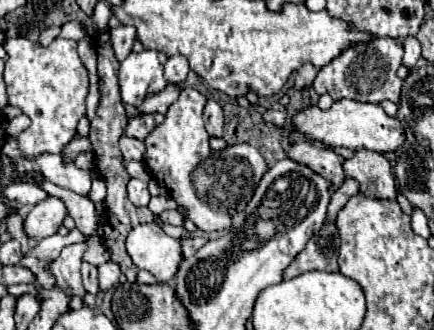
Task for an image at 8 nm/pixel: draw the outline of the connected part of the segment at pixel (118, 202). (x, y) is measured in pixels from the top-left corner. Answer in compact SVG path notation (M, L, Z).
M108 29L104 33L100 33L98 37L94 37L94 49L98 53L98 75L102 79L102 87L100 87L100 105L96 111L94 121L90 123L90 143L92 143L92 153L94 153L94 169L98 173L98 177L106 183L106 213L104 213L104 223L102 223L102 239L104 245L108 247L108 251L112 253L112 261L120 265L122 273L126 275L126 279L130 283L136 281L136 273L138 267L134 267L130 255L126 253L126 235L130 233L132 227L132 219L130 219L130 211L134 209L134 205L130 203L128 195L126 195L126 183L130 181L130 175L126 173L126 165L122 159L122 153L118 149L118 141L126 129L128 123L128 115L126 115L126 105L120 99L120 85L118 85L118 59L114 55L112 43L110 43L110 33Z

